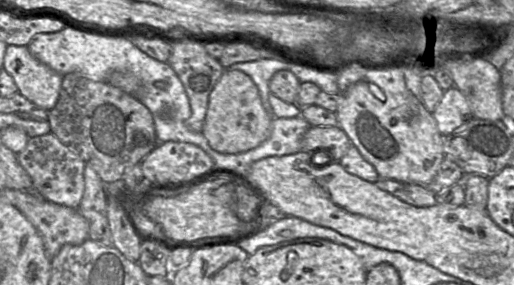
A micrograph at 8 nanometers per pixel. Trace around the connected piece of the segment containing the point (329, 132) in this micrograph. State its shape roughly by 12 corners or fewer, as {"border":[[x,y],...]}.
{"border":[[310,126],[302,151],[323,152],[333,162],[351,142],[337,126]]}

